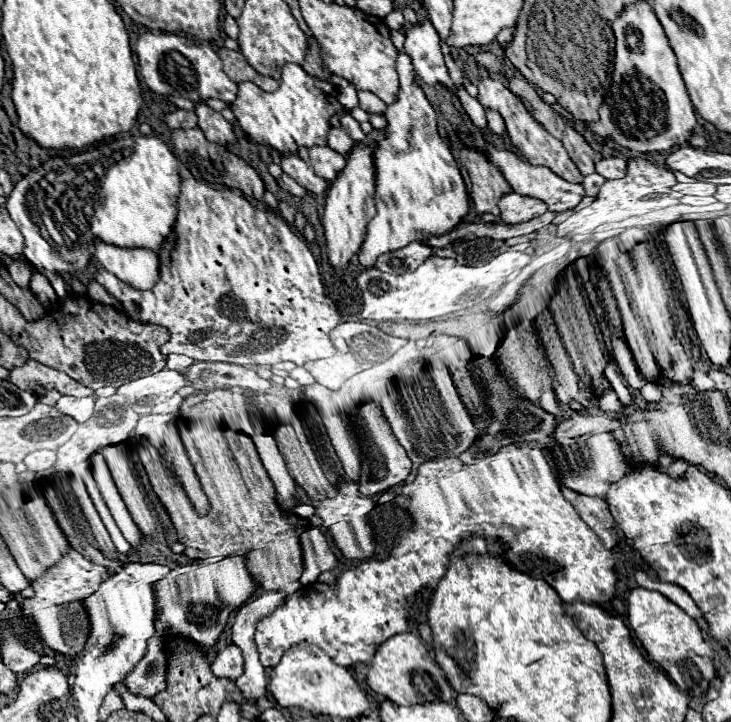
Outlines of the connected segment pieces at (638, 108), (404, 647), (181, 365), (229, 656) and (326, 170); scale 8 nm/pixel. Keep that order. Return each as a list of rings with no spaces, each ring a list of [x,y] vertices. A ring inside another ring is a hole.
[[[643,2],[643,8],[637,4],[631,4],[623,10],[619,20],[613,24],[615,32],[615,72],[611,88],[605,96],[605,102],[599,108],[599,120],[593,126],[593,132],[609,140],[609,146],[621,146],[631,152],[639,154],[655,154],[655,152],[669,152],[675,146],[685,146],[697,126],[695,108],[691,104],[691,98],[687,94],[685,82],[677,68],[677,58],[667,42],[667,36],[663,32],[663,26],[659,24],[653,8]]]
[[[411,632],[395,634],[377,648],[375,658],[369,666],[367,684],[371,686],[373,692],[389,698],[395,704],[403,704],[403,706],[419,704],[419,702],[433,702],[433,700],[453,702],[453,698],[457,696],[451,684],[447,684],[445,672],[435,662],[427,644]]]
[[[169,354],[167,356],[167,368],[171,368],[171,370],[185,372],[191,364],[193,364],[193,360],[189,356],[181,356],[181,354]]]
[[[233,644],[223,648],[213,664],[211,664],[211,672],[215,676],[225,676],[225,678],[231,678],[231,680],[237,680],[241,674],[243,674],[243,656],[239,652],[239,648],[235,648]]]
[[[313,146],[309,150],[309,164],[313,166],[317,176],[325,178],[327,182],[333,182],[347,162],[341,154],[337,154],[329,146]]]

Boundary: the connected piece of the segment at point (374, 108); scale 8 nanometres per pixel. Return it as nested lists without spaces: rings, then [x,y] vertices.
[[[359,92],[359,106],[369,114],[383,114],[387,108],[387,104],[383,104],[383,100],[371,92]]]

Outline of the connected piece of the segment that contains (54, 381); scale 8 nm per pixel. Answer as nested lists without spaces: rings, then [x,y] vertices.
[[[27,360],[27,372],[19,372],[19,388],[35,394],[37,398],[45,396],[49,390],[57,390],[63,396],[90,396],[90,388],[71,380],[59,370],[39,364],[37,360]]]

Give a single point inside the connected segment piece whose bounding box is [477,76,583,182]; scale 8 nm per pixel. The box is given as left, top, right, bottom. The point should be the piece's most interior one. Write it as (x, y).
(536, 144)

